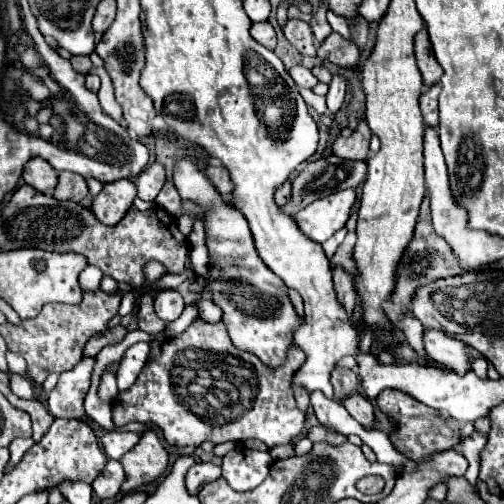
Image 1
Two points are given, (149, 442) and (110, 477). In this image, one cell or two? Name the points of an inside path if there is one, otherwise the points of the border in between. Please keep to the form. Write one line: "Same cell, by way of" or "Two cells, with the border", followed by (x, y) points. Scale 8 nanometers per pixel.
Two cells, with the border (120, 461), (123, 470), (125, 471), (125, 481), (121, 486), (121, 494)

